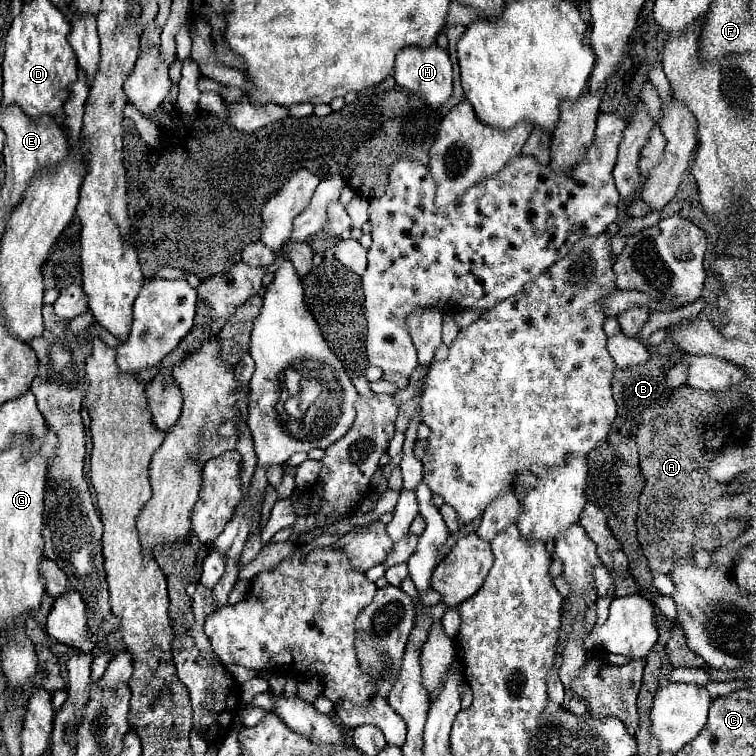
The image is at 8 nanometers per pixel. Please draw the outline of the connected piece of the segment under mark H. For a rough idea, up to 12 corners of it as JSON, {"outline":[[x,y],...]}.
{"outline":[[437,43],[401,49],[399,87],[441,107],[453,91],[449,53]]}

